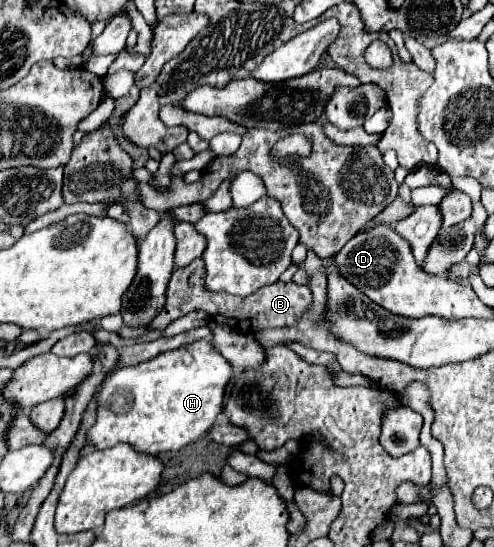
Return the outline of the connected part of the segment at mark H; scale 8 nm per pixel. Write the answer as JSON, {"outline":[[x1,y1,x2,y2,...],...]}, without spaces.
{"outline":[[197,340,183,348,163,352,135,366,121,366,113,370,111,376,105,378,101,384,97,396,95,424,85,432,87,442,91,442,97,450,105,450,115,446,117,442,123,442,131,444,135,452,153,456,161,452,179,450,203,438,215,424,215,418,223,408,223,392,229,378,231,378,231,364,207,340]]}

